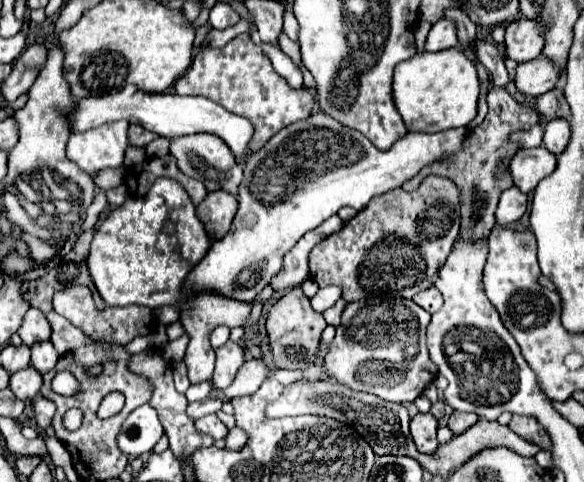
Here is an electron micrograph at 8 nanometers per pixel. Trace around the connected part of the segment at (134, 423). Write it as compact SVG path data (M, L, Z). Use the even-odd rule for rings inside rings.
M143 404L125 420L117 444L127 456L137 458L145 452L151 452L161 436L163 426L157 418L157 412L149 404Z

